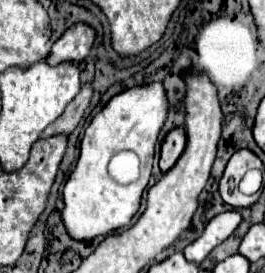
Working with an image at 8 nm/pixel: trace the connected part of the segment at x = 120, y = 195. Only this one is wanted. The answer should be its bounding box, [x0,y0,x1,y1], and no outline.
[62,82,168,240]

